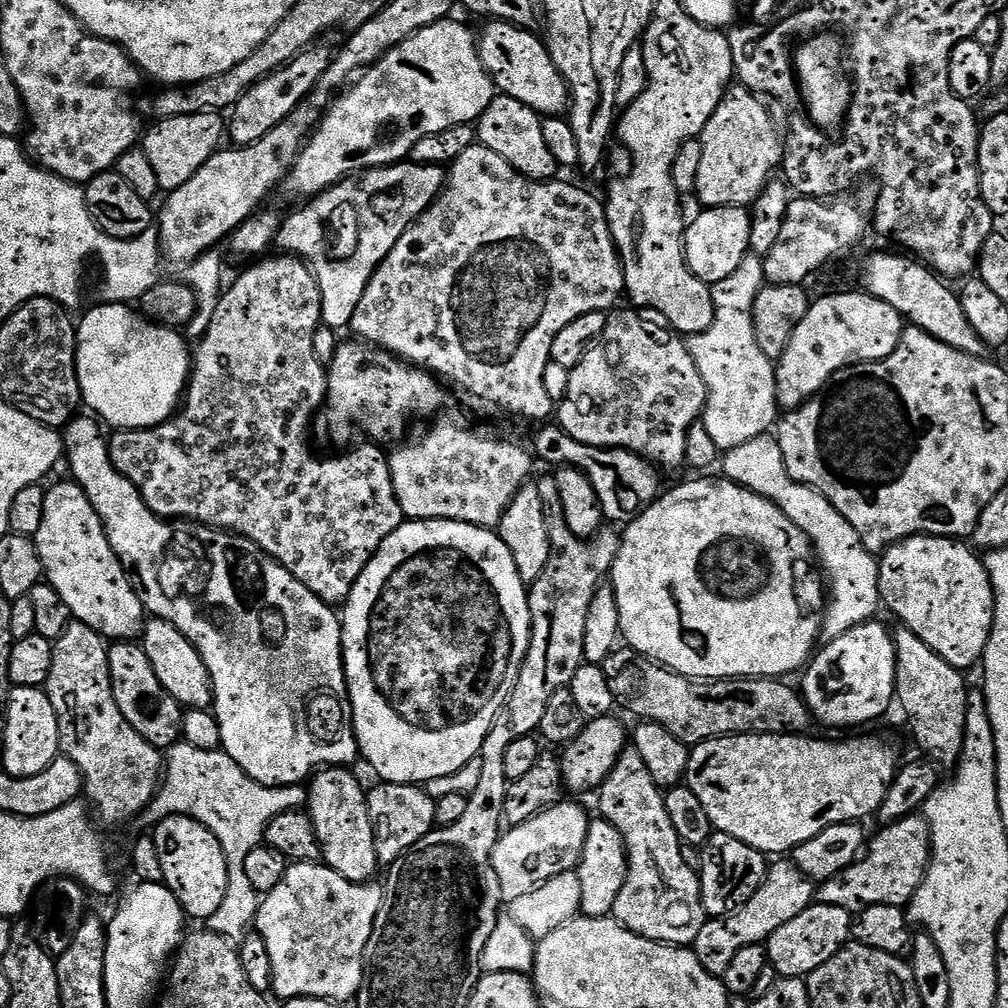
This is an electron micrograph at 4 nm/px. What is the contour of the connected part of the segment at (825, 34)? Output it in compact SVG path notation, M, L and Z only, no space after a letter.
M828 30L809 35L807 39L808 41L797 50L796 60L794 56L794 75L803 111L817 129L839 129L847 117L854 93L853 81L846 71L845 45L839 35Z

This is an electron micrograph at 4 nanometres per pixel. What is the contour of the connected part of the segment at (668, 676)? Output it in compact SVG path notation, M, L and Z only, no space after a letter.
M624 646L612 652L602 665L606 674L606 682L610 682L610 694L614 694L617 705L634 715L640 716L641 721L658 726L666 726L674 738L682 743L695 746L707 740L716 740L719 736L747 736L759 734L761 736L794 736L809 731L808 723L813 723L814 717L808 710L808 704L803 695L788 685L784 678L770 676L749 676L734 680L691 680L677 672L672 672L662 664L643 656L640 652L633 652Z

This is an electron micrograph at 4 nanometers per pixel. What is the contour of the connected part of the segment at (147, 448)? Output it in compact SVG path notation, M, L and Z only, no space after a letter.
M291 254L269 255L259 262L253 263L232 285L229 283L223 289L218 306L214 310L214 318L210 318L210 326L199 337L194 348L192 358L192 374L188 377L188 386L182 397L178 414L163 424L155 424L153 428L138 428L135 430L120 430L116 437L108 440L108 453L112 464L122 475L140 492L140 496L150 506L155 516L162 516L165 520L187 520L194 524L205 524L207 528L222 528L244 536L254 542L270 558L274 558L302 582L316 595L319 600L329 606L340 606L347 601L352 587L358 582L362 570L374 558L376 551L405 523L402 506L398 506L398 498L394 494L394 482L390 478L388 456L381 445L376 442L363 442L353 452L345 456L328 456L319 460L312 453L308 445L310 429L314 424L314 417L324 407L324 398L328 394L328 378L325 365L321 364L318 354L314 354L314 334L321 327L320 319L320 287L316 275L312 273L305 261Z

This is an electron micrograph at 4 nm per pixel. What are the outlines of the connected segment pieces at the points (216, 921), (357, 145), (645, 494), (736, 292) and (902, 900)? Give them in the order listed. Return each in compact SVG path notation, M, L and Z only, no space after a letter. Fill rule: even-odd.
M181 742L167 749L166 775L146 809L146 816L152 822L162 821L168 816L192 816L206 826L214 838L218 838L226 854L228 881L226 898L222 898L222 906L214 910L210 928L219 936L240 942L253 931L260 909L258 894L246 879L246 854L264 844L264 827L278 818L278 814L303 809L305 804L306 792L301 785L266 788L250 779L223 750L198 750Z
M456 18L434 22L418 30L418 34L406 38L406 42L394 46L347 91L329 103L315 132L308 137L304 149L292 165L292 171L283 181L283 191L288 191L292 196L311 198L355 173L407 161L410 150L414 150L414 142L426 138L426 134L439 134L441 130L450 130L450 126L479 121L490 106L493 95L492 79L480 61L477 33L459 24Z
M559 426L544 429L538 436L538 448L534 450L537 457L540 456L551 466L563 466L565 468L577 468L590 478L594 490L598 490L598 500L604 511L605 521L612 520L616 526L627 526L637 520L644 511L659 500L662 495L660 488L661 469L625 448L603 448L602 446L586 446L570 434L566 434Z
M745 256L742 266L738 266L730 278L711 285L714 322L710 322L710 330L686 340L708 391L702 422L710 438L714 438L714 446L721 450L742 446L771 433L778 420L776 365L762 354L758 338L754 338L754 298L758 298L765 286L763 257Z
M913 814L893 820L879 829L876 837L867 841L866 847L846 870L834 874L816 889L816 900L830 906L842 906L850 913L861 912L870 906L898 906L911 904L914 894L928 872L932 858L932 835L923 815Z

